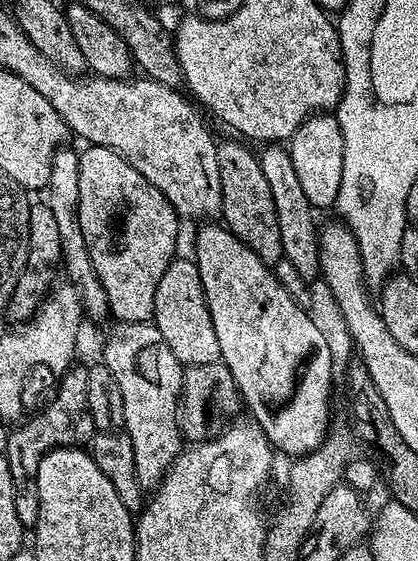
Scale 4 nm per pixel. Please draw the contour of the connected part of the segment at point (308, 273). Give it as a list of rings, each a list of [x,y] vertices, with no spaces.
[[[267,144],[258,151],[261,172],[265,172],[265,181],[273,195],[273,208],[277,208],[277,228],[281,228],[281,248],[283,258],[297,268],[297,272],[306,280],[318,279],[319,272],[319,231],[315,226],[317,211],[309,204],[301,183],[297,181],[297,171],[293,169],[290,149],[283,144]]]

